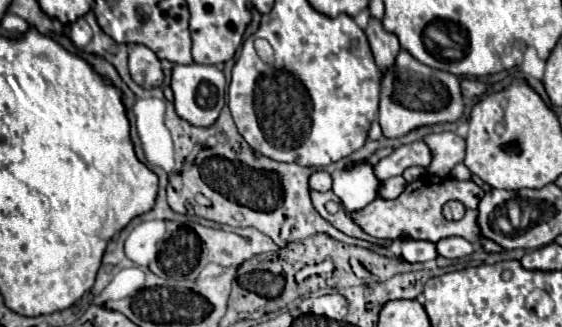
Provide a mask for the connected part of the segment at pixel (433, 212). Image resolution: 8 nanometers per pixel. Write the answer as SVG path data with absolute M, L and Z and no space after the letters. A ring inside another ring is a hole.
M425 174L419 180L407 184L407 192L403 190L395 200L385 200L385 198L377 196L365 208L349 212L349 218L363 232L367 232L373 238L381 238L381 240L411 238L411 240L439 242L449 236L461 236L461 238L469 240L471 244L479 244L485 252L491 252L491 254L503 252L503 248L499 248L499 244L495 244L493 240L483 240L483 236L479 236L479 226L475 224L475 220L477 220L477 204L483 196L485 196L485 192L473 180L460 181L452 176L437 178L433 174ZM459 196L465 196L465 200L471 200L471 208L465 208L467 210L465 216L457 222L449 222L443 216L439 216L439 208L443 208L443 204L449 200L459 200ZM429 228L431 228L431 234L429 234Z

